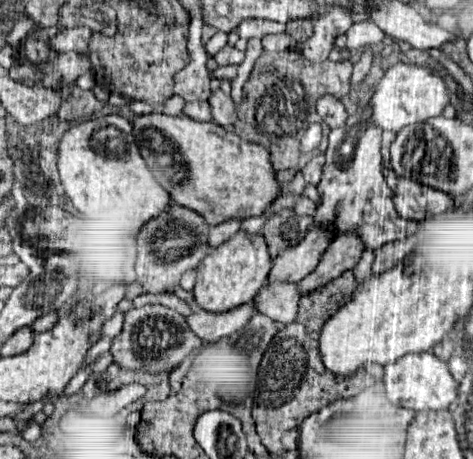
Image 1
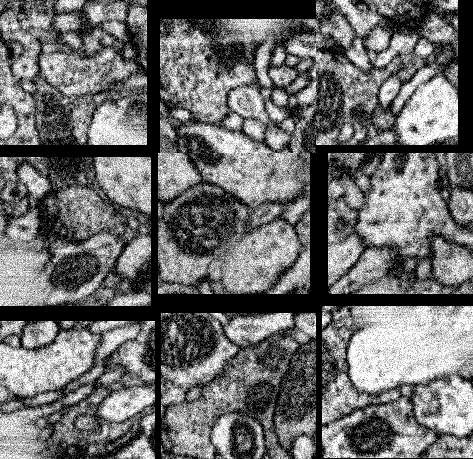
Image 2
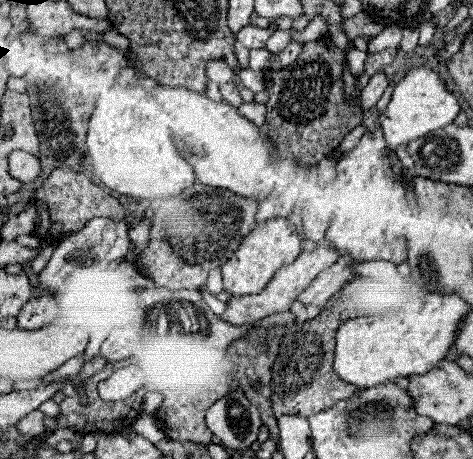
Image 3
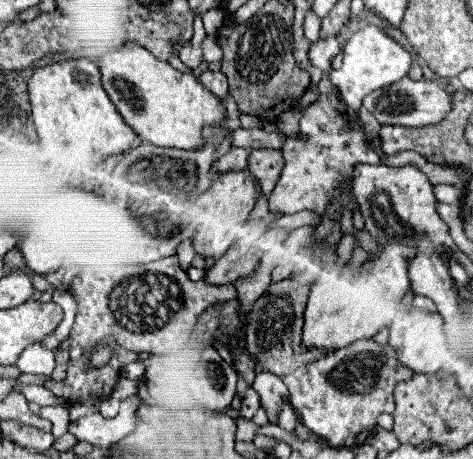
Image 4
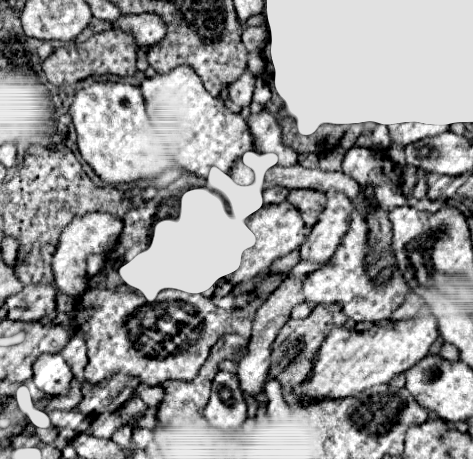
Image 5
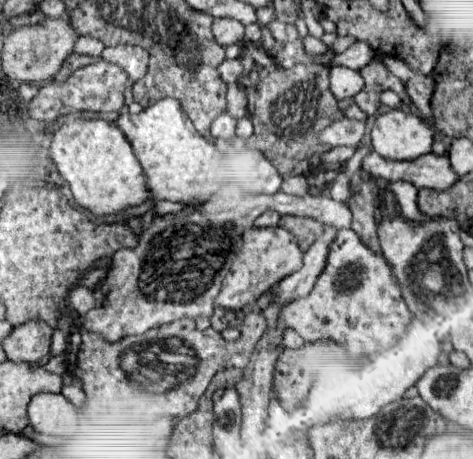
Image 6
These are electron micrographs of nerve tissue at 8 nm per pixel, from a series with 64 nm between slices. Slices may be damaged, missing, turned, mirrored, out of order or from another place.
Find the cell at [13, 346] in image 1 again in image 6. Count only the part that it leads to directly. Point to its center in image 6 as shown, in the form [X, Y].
[31, 343]

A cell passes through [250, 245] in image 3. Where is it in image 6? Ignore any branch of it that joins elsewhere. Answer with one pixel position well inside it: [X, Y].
[269, 255]

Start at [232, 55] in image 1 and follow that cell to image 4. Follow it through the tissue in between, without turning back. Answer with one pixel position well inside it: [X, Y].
[202, 0]

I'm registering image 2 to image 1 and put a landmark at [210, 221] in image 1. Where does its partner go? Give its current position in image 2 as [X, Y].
[242, 209]

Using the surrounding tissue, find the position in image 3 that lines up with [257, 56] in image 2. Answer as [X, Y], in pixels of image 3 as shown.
[230, 24]

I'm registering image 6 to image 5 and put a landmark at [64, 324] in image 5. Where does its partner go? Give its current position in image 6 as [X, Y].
[62, 366]

